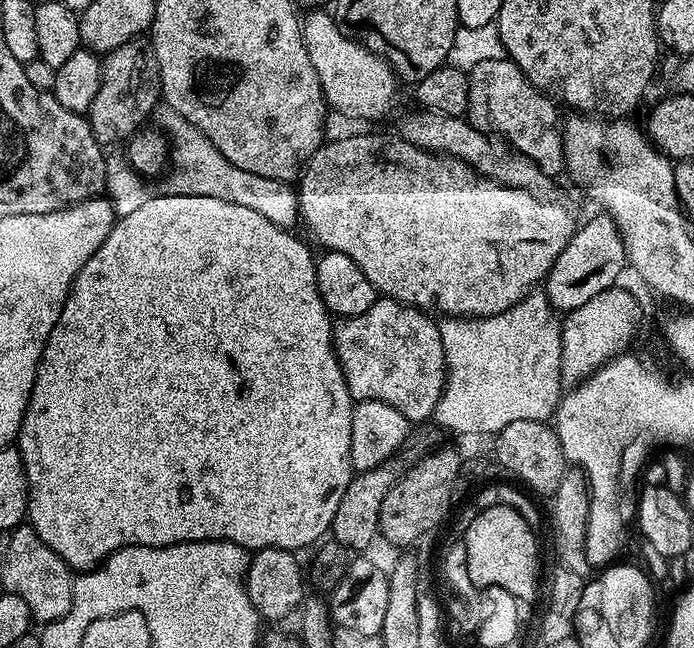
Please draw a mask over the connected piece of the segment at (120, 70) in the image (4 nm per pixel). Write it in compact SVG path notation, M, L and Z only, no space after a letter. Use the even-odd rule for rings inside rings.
M137 38L118 46L103 57L102 78L98 94L86 114L96 143L101 146L127 141L141 127L148 115L157 111L161 103L160 67L151 39ZM157 103L157 104L156 104ZM140 124L140 125L139 125Z

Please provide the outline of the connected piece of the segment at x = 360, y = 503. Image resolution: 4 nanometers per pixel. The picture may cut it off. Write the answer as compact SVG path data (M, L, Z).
M416 444L405 446L392 457L391 460L382 462L374 470L353 475L350 486L346 486L346 494L342 494L342 502L338 502L338 514L334 514L334 522L330 529L331 539L337 540L343 548L360 554L363 548L371 546L378 540L380 531L380 515L382 514L382 502L386 502L388 489L420 459L425 455L426 448Z

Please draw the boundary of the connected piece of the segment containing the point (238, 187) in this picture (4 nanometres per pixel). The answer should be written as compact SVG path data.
M161 107L159 116L159 127L166 133L174 160L176 156L176 165L173 166L172 173L159 181L161 193L169 196L222 198L222 202L234 202L234 206L246 206L249 210L263 214L269 222L274 222L274 226L279 228L292 230L297 227L300 207L296 188L291 183L274 178L262 178L258 174L250 174L250 170L242 170L242 166L234 166L234 162L230 162L226 154L215 148L210 138L202 134L202 130L198 130L190 121L182 118L182 114L178 114L173 108Z

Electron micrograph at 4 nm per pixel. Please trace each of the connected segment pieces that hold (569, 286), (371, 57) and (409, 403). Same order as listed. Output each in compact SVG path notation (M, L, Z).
M599 214L593 220L579 225L575 234L558 256L548 277L544 279L542 290L557 313L567 314L578 310L590 298L598 298L606 290L617 287L620 275L628 264L628 255L620 237L618 226L607 214Z
M312 10L303 17L304 41L306 54L310 54L310 62L314 65L314 74L318 74L318 82L324 91L324 99L333 109L336 108L344 116L352 120L384 120L392 112L396 104L396 84L398 77L391 66L378 54L374 54L359 40L347 36L335 22L333 13L328 10Z
M378 298L370 310L349 316L335 329L340 369L353 401L377 400L394 406L410 422L433 419L448 371L439 323L421 309Z

